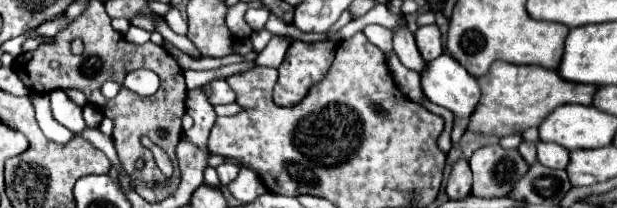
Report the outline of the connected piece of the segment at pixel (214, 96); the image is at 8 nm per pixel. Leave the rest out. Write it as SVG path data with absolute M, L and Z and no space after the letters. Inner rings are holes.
M214 80L214 82L206 84L204 92L206 92L208 102L210 102L212 106L216 106L216 104L230 104L230 102L236 100L234 90L226 84L226 80Z

